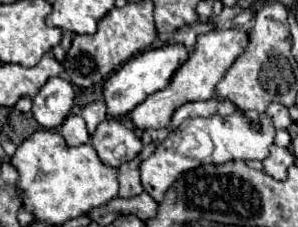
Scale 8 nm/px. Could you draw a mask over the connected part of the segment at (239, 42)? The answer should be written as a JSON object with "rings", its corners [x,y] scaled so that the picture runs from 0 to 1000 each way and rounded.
{"rings":[[[721,119],[715,137],[668,154],[661,163],[654,225],[587,313],[587,339],[574,348],[574,366],[554,392],[500,419],[473,463],[460,463],[433,498],[446,551],[460,568],[473,568],[473,577],[480,568],[547,568],[547,559],[567,559],[574,507],[581,507],[581,489],[601,463],[634,454],[634,445],[688,445],[688,436],[708,436],[721,374],[748,348],[748,330],[782,286],[782,269],[815,233],[815,216],[829,207],[829,181],[836,181],[829,137],[802,137],[802,128],[782,128],[782,119],[768,119],[768,128]]]}

